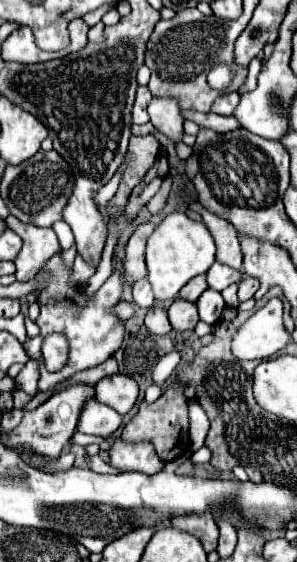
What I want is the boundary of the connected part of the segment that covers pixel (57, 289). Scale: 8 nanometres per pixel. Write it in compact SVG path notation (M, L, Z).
M55 255L47 261L47 265L43 267L43 271L49 271L51 273L51 279L45 287L39 287L35 291L37 295L37 303L41 305L41 315L37 319L37 325L41 327L41 335L35 337L35 339L29 339L27 345L25 345L25 351L31 359L41 359L41 345L43 345L43 339L49 335L49 333L63 333L69 341L69 363L57 371L57 373L49 373L43 363L41 363L41 379L39 379L39 391L49 391L51 387L59 385L61 381L69 379L73 373L77 371L85 371L89 367L97 367L99 363L103 363L107 357L111 357L121 341L123 341L123 333L125 333L125 327L123 327L123 321L117 319L115 315L109 313L109 307L119 303L121 299L121 291L123 291L123 273L113 269L113 275L105 281L105 285L97 291L97 295L93 297L87 297L85 293L79 291L79 287L71 287L67 283L69 275L71 275L71 269L67 269L63 263L61 263L61 255Z

